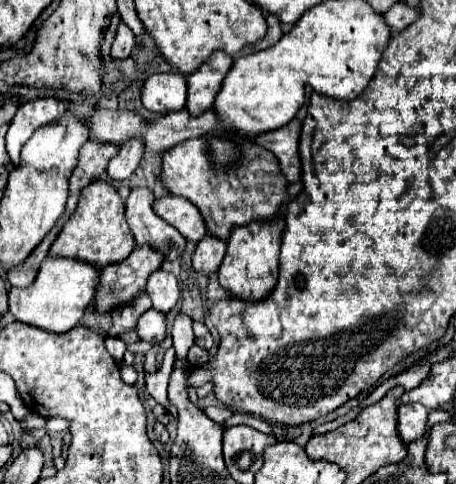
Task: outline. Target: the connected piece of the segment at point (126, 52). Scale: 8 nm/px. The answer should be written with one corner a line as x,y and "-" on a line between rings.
120,23
118,33
116,33
116,41
112,45
112,57
126,59
126,57
130,57
132,47
134,47
134,33
124,23

